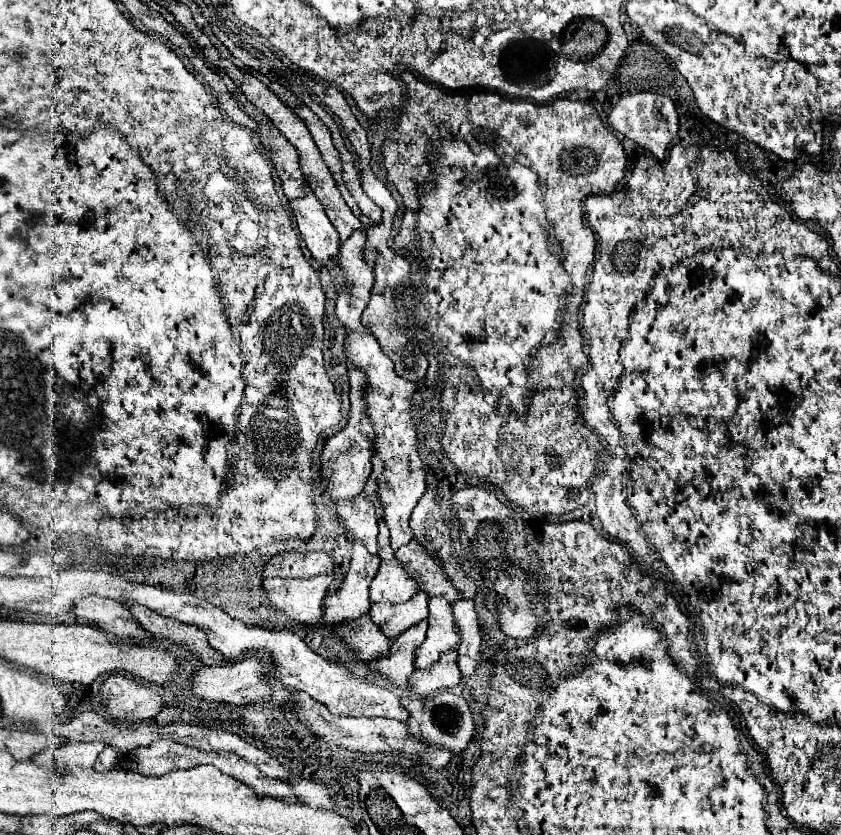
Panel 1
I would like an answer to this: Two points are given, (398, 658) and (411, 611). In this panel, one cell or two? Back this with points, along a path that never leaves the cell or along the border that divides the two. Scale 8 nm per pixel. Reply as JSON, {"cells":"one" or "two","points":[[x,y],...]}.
{"cells":"two","points":[[393,639],[397,638],[401,633],[407,631],[407,629],[413,627],[413,625],[419,623],[419,621],[422,621],[423,619],[427,620]]}

